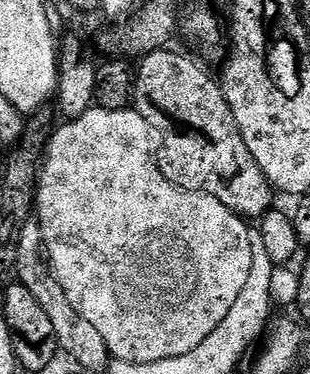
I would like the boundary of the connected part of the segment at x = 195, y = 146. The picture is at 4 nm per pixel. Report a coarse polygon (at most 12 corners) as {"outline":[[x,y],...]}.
{"outline":[[169,48],[133,108],[164,179],[260,219],[276,193],[221,84]]}

